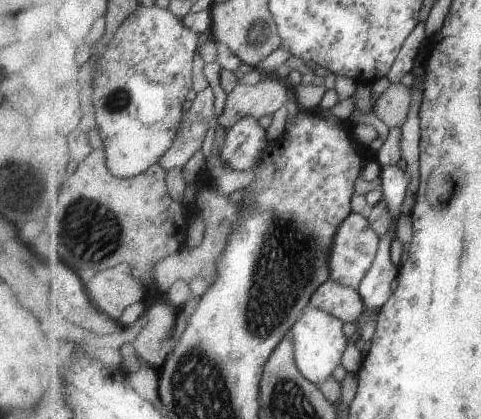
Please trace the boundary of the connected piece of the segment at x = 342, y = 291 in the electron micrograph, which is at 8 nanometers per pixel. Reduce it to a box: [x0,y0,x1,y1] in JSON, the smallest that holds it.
[310,280,366,323]

